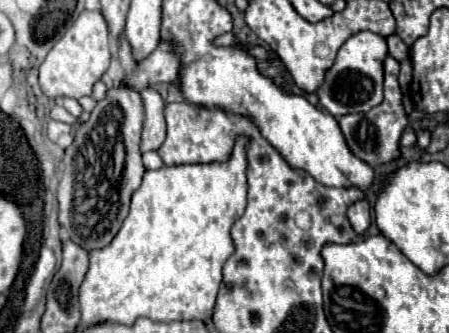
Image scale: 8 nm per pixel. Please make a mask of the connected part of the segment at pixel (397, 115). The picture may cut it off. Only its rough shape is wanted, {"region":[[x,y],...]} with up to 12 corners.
{"region":[[399,63],[384,64],[384,99],[339,117],[349,149],[369,165],[401,157],[409,119],[397,83]]}

